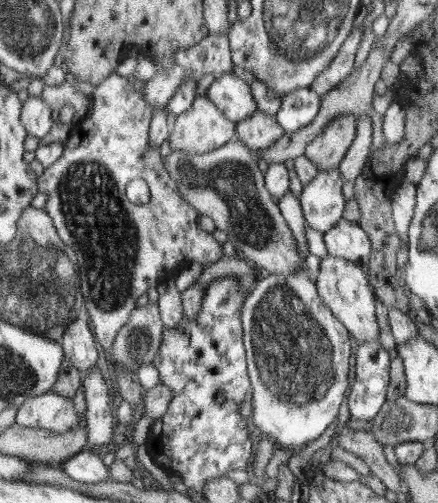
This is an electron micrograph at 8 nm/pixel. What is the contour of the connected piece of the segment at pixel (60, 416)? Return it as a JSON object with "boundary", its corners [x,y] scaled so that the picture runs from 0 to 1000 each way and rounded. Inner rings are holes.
{"boundary":[[[126,779],[59,795],[41,809],[37,843],[144,861],[180,843],[167,795]]]}

